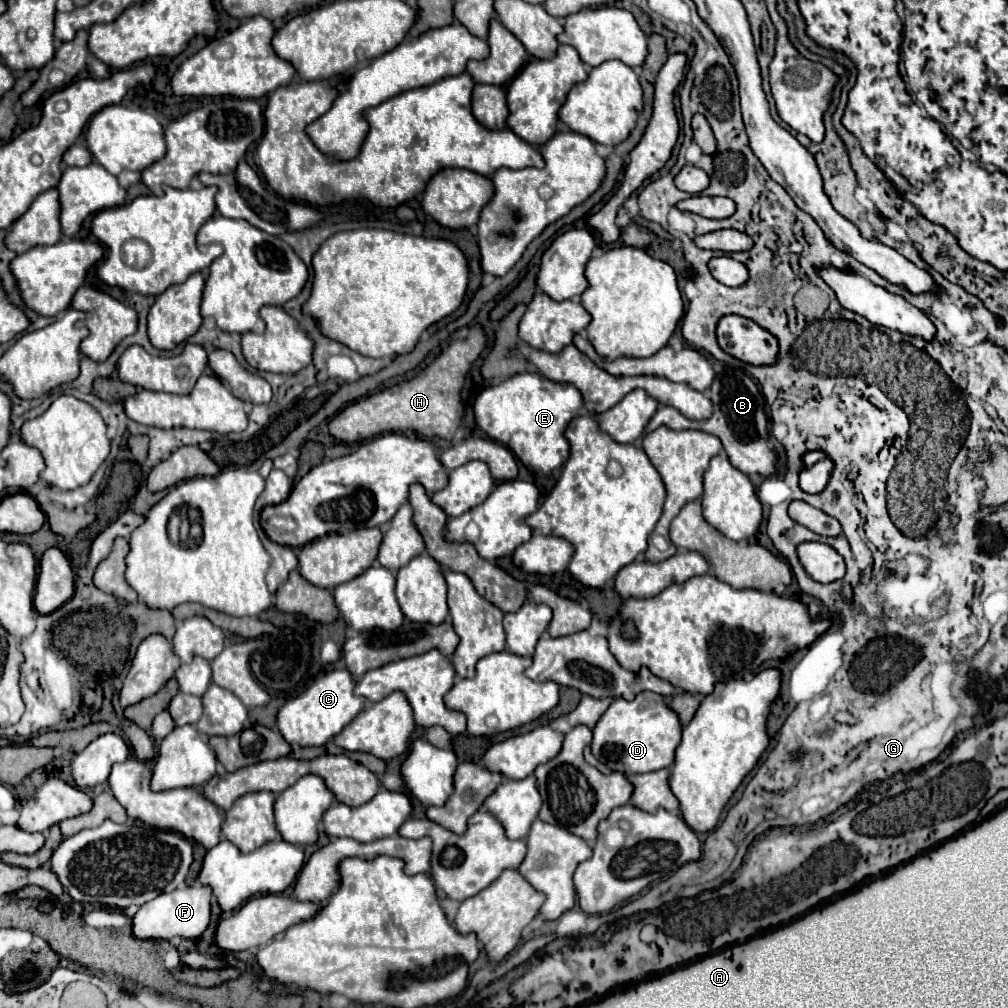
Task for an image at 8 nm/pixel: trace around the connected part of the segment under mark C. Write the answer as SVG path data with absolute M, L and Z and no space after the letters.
M335 668L331 672L319 674L315 680L311 680L311 684L303 690L303 694L299 694L283 704L283 708L277 714L279 732L285 736L285 740L289 744L299 744L299 746L323 746L323 744L331 742L333 736L337 736L337 732L341 732L341 728L345 728L347 724L351 724L355 720L355 716L365 708L365 698L357 696L353 692L355 684L357 684L357 680L347 668Z

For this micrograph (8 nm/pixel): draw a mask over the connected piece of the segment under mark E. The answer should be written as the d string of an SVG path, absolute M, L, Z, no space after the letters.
M521 372L497 386L485 388L475 404L477 426L493 440L505 444L531 472L547 476L569 456L565 428L583 406L581 392L571 384L547 380L539 372Z

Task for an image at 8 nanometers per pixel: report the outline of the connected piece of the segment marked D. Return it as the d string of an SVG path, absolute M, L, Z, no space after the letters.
M641 692L633 702L615 698L607 712L599 718L593 728L591 750L595 758L607 764L611 770L623 774L653 772L667 768L675 762L675 748L681 740L679 716L669 708L665 696L655 692Z

